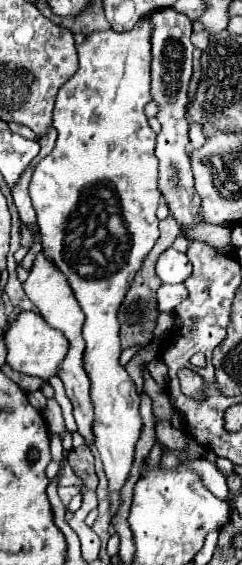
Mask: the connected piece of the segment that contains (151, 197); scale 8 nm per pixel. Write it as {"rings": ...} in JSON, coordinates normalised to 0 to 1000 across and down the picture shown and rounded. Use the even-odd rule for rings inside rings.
{"rings":[[[612,30],[529,58],[479,58],[463,51],[405,55],[355,65],[322,87],[331,122],[322,129],[240,161],[240,179],[223,189],[223,228],[240,232],[231,257],[207,274],[190,274],[132,306],[124,349],[157,381],[157,398],[174,409],[182,451],[207,458],[281,494],[331,547],[355,558],[339,593],[355,604],[347,621],[347,657],[372,667],[380,710],[388,710],[388,766],[397,795],[430,819],[446,844],[446,883],[455,883],[455,919],[471,919],[488,897],[504,894],[496,865],[529,851],[554,791],[579,773],[587,742],[570,731],[579,699],[554,688],[554,674],[521,653],[488,642],[504,625],[488,596],[488,543],[537,508],[537,497],[570,483],[595,455],[636,437],[661,419],[645,370],[661,359],[653,338],[653,281],[636,274],[645,235],[612,221],[595,189],[628,179],[624,147],[624,76],[620,37]]]}

